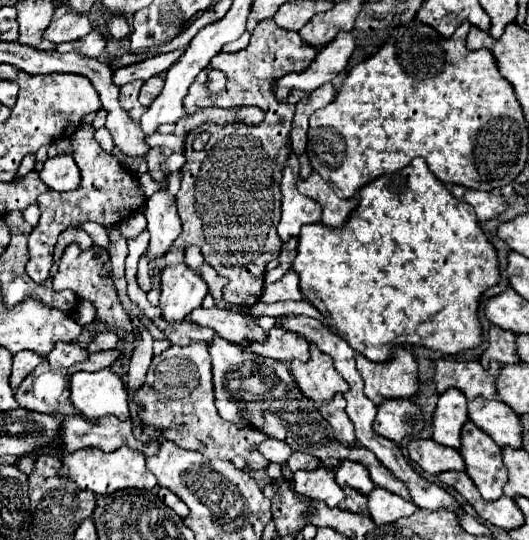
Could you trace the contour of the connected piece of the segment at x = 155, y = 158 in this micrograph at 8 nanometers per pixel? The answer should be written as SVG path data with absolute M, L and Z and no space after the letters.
M155 147L155 149L151 149L149 153L147 153L147 167L149 167L149 175L155 179L155 181L165 181L169 175L165 173L165 171L161 171L161 163L167 159L167 155L159 149L159 147Z

